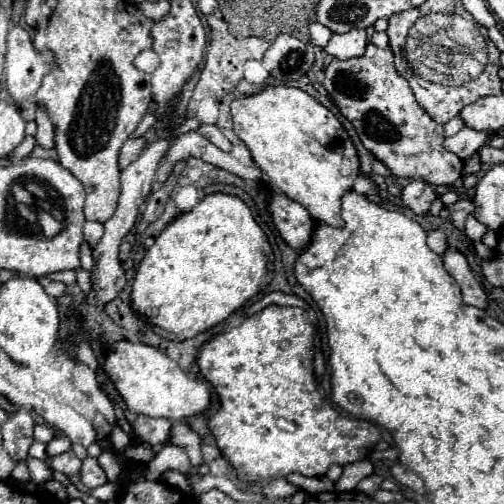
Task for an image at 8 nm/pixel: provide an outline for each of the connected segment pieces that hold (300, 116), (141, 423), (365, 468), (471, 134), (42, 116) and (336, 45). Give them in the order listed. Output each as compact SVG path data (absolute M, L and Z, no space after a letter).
M265 85L259 93L235 97L231 103L231 115L233 131L249 147L255 165L263 171L263 179L277 191L301 203L313 219L325 221L331 227L343 227L339 215L341 195L353 187L353 181L359 175L359 157L351 137L347 137L347 131L337 117L305 91L285 85Z
M139 415L137 421L133 423L133 429L143 441L147 439L149 445L167 445L171 439L173 423L169 419L155 419L155 417Z
M361 459L353 465L345 465L343 467L343 475L341 479L335 483L337 491L353 491L357 487L357 483L365 477L369 477L373 473L373 463L369 459Z
M463 127L457 135L445 139L445 149L455 153L459 159L465 161L469 155L473 155L477 149L481 149L487 143L489 135L491 133L481 133L481 131Z
M37 109L35 121L37 121L37 135L35 135L37 143L43 149L55 149L55 141L53 141L55 129L53 129L53 123L49 121L49 115L45 113L45 109Z
M351 29L345 35L331 35L329 43L325 45L325 51L337 59L353 59L361 57L367 47L367 33L365 29Z

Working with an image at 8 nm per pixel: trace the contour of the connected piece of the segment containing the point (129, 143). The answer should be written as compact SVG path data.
M139 137L139 139L127 139L125 145L121 147L121 153L119 153L119 169L125 169L131 161L135 161L141 151L145 147L145 139Z

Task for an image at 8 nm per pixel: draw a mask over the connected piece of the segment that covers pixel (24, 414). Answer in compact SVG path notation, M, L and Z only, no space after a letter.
M25 409L11 413L11 417L1 425L3 447L17 461L11 477L21 483L29 481L29 467L25 465L25 461L29 459L29 445L35 443L33 427L33 417Z

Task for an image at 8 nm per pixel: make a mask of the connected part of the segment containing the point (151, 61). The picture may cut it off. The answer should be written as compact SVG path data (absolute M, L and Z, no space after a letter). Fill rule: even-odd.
M153 49L141 51L135 59L135 65L145 73L153 73L153 69L157 69L157 53L153 53Z

